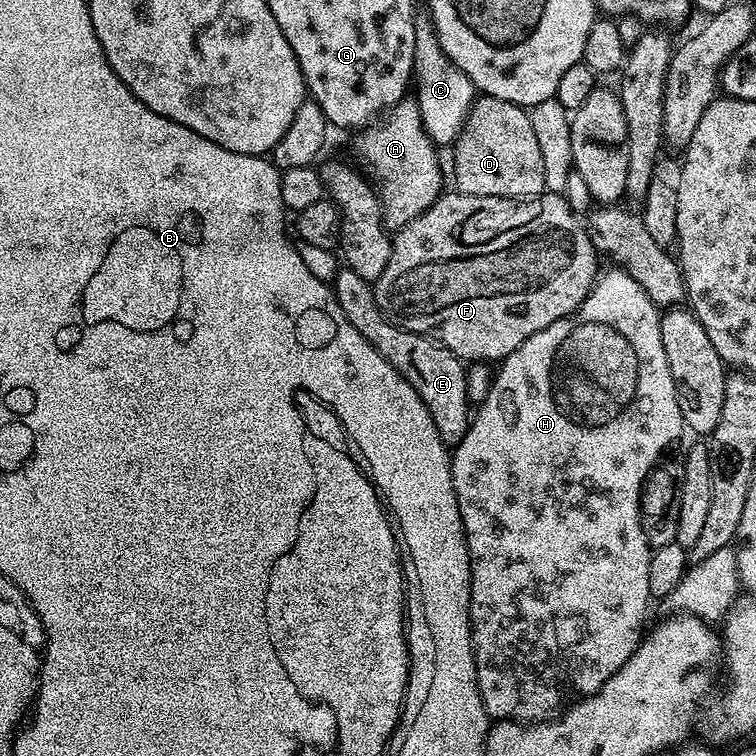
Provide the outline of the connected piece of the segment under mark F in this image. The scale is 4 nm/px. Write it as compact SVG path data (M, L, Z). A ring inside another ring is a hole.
M459 190L445 191L418 218L414 218L405 228L395 233L392 242L390 262L386 262L386 270L374 281L377 304L382 314L390 323L396 324L406 331L417 332L418 335L431 337L444 348L450 349L454 355L464 362L499 362L506 359L526 338L538 334L538 330L546 330L554 322L572 315L578 305L592 292L598 279L596 259L598 253L592 245L589 229L580 225L578 217L563 199L563 195L545 191L539 196L527 198L509 198L506 196L471 196Z

